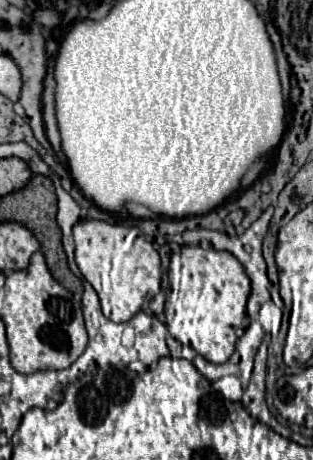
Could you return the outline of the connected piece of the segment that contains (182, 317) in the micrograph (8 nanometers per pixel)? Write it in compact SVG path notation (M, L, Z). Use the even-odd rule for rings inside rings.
M182 246L180 252L170 258L168 277L164 316L170 334L184 346L192 346L208 362L226 362L236 346L236 326L246 318L250 280L244 266L230 252Z

